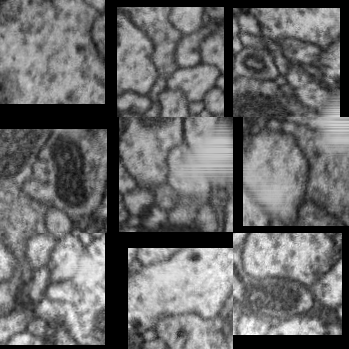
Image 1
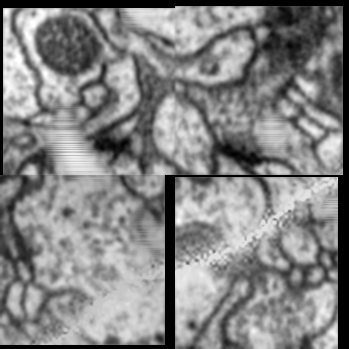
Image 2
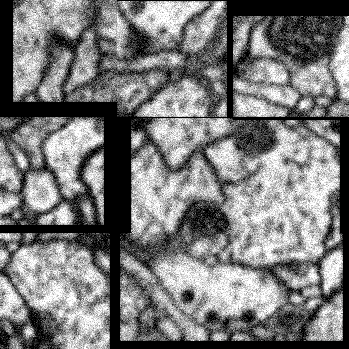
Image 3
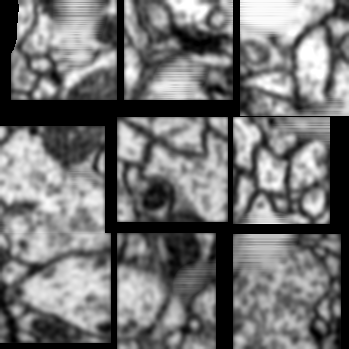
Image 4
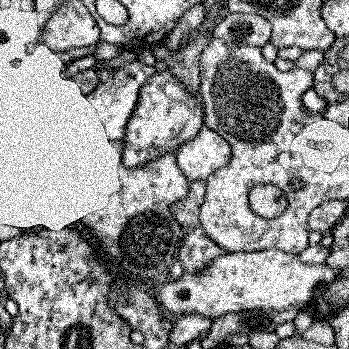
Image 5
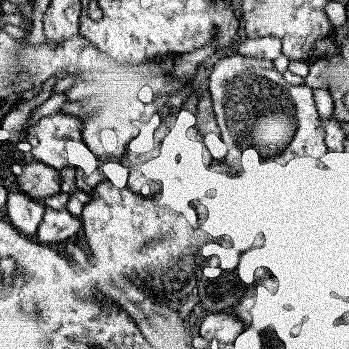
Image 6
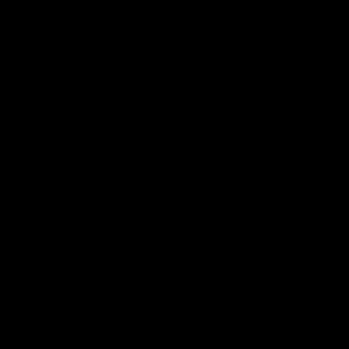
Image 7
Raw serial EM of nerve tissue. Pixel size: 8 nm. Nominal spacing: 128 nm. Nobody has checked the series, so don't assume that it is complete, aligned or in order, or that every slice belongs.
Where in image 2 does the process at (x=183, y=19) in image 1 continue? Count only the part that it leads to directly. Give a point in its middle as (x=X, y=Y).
(x=329, y=150)

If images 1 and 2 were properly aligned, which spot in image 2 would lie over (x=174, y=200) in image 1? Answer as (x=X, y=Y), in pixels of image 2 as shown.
(x=89, y=136)

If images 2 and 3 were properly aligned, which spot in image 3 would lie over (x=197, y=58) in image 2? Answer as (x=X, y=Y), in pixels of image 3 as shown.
(x=164, y=34)

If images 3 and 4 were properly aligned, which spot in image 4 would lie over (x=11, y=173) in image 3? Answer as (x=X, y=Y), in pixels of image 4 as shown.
(x=300, y=173)

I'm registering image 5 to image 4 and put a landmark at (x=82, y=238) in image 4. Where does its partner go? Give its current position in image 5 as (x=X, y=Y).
(x=246, y=234)

